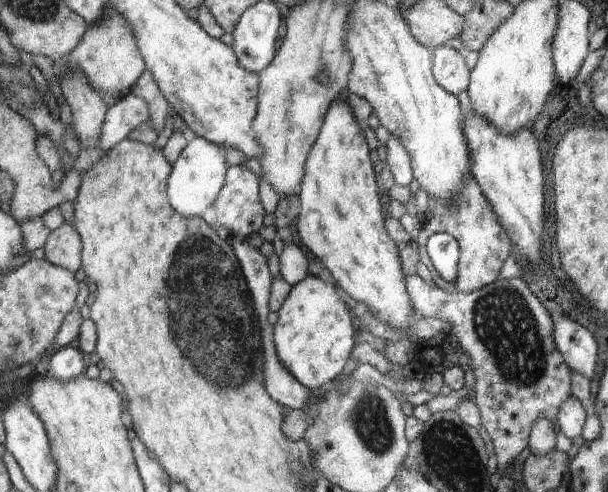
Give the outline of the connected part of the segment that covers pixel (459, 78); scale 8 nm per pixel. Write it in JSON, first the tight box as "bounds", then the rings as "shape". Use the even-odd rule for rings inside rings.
{"bounds":[433,46,470,95],"shape":[[[437,46],[433,53],[433,77],[453,95],[467,90],[470,71],[464,60],[465,53],[452,47]]]}

